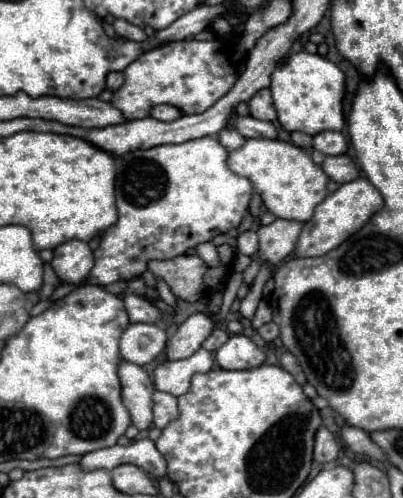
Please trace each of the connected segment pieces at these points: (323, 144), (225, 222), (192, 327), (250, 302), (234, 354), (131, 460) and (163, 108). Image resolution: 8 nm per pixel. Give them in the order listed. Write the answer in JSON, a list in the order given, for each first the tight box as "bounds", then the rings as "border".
[{"bounds":[314,132,348,156],"border":[[[324,132],[314,136],[314,150],[326,154],[326,156],[338,156],[344,154],[348,148],[346,138],[340,132]]]},{"bounds":[90,136,252,286],"border":[[[212,136],[188,140],[184,144],[164,144],[148,150],[124,154],[118,160],[116,178],[116,208],[118,222],[110,226],[98,250],[94,252],[96,264],[90,274],[92,284],[108,286],[120,280],[134,280],[148,270],[150,260],[172,260],[194,250],[202,242],[210,242],[216,234],[238,228],[252,198],[252,184],[248,178],[234,174],[228,168],[228,150]]]},{"bounds":[166,314,214,360],"border":[[[192,314],[172,336],[166,348],[168,360],[184,360],[190,358],[196,350],[202,348],[202,342],[210,336],[214,322],[206,314]]]},{"bounds":[240,264,270,320],"border":[[[264,264],[264,266],[260,268],[258,276],[254,278],[254,282],[252,282],[252,286],[250,286],[246,298],[242,300],[242,306],[240,306],[240,314],[242,314],[242,318],[246,318],[246,320],[252,320],[252,318],[254,318],[256,308],[258,308],[258,302],[260,302],[260,298],[262,298],[264,282],[268,280],[268,276],[270,276],[270,272],[268,272],[268,266]]]},{"bounds":[214,334,266,370],"border":[[[244,334],[230,336],[214,356],[218,366],[224,370],[252,370],[266,362],[266,352]]]},{"bounds":[80,438,168,480],"border":[[[150,438],[144,440],[136,440],[128,446],[110,446],[104,450],[94,450],[92,454],[84,454],[84,458],[80,460],[80,466],[84,470],[96,470],[96,468],[104,468],[104,470],[112,470],[120,464],[134,464],[144,468],[154,480],[160,478],[168,478],[168,464],[166,458],[156,450],[156,444]]]},{"bounds":[150,104,180,122],"border":[[[160,104],[160,106],[154,106],[154,108],[152,108],[150,116],[156,118],[156,120],[170,122],[170,120],[176,120],[176,118],[180,116],[180,110],[176,110],[176,108],[170,106],[170,104]]]}]

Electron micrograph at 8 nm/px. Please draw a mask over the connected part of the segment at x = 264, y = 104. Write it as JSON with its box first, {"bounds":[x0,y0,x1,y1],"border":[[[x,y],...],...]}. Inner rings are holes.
{"bounds":[248,90,276,120],"border":[[[260,90],[250,102],[248,102],[248,108],[250,108],[250,116],[258,118],[258,120],[276,120],[276,108],[272,106],[272,96],[270,96],[270,90]]]}

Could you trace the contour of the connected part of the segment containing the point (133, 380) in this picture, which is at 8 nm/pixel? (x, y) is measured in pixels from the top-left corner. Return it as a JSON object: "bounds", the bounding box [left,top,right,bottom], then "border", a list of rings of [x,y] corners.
{"bounds":[118,360,154,430],"border":[[[122,360],[118,368],[122,384],[122,402],[130,412],[132,424],[138,430],[148,430],[152,426],[152,394],[154,384],[142,366]]]}

